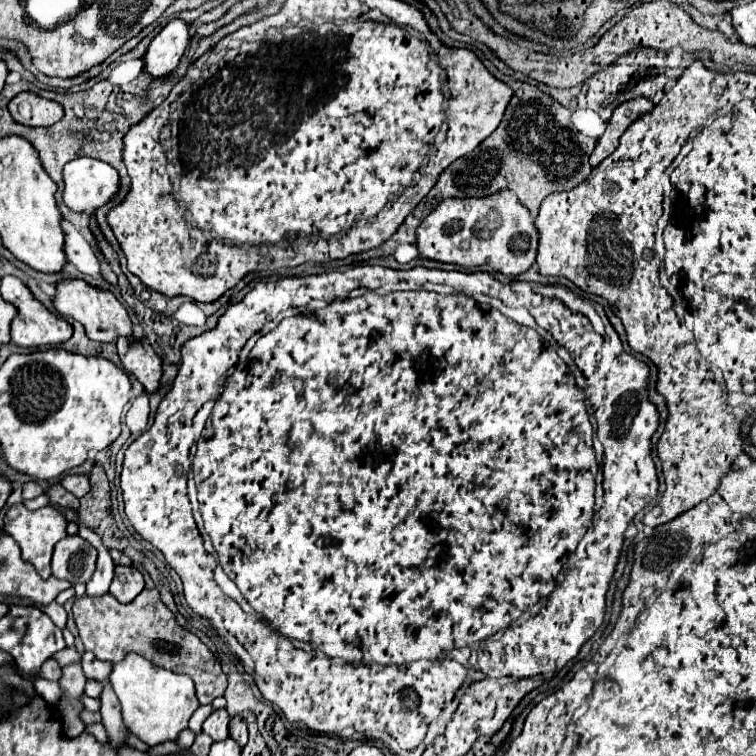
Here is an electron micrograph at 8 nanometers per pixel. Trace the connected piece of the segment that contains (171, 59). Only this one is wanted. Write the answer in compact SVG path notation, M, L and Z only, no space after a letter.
M170 20L148 46L144 56L146 72L150 72L154 78L170 74L184 56L190 38L190 24L186 20Z

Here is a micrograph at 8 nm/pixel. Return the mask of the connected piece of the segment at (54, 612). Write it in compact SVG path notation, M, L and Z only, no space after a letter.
M52 602L48 606L40 606L40 610L44 610L54 620L56 626L66 628L66 610L64 610L64 606L60 606L58 602Z

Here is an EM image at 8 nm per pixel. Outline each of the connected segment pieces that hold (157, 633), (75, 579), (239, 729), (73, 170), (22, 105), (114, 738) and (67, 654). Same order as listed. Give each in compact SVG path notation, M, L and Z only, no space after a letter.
M144 588L128 604L118 602L112 594L104 594L100 598L76 598L72 614L84 648L92 652L98 660L108 660L116 664L126 654L136 652L156 666L168 668L176 674L188 674L196 684L196 696L200 704L210 704L216 696L224 696L228 682L218 658L208 650L206 644L200 642L198 636L178 626L174 614L164 606L156 588Z
M66 536L62 538L52 556L52 574L64 578L70 584L86 584L96 570L98 552L84 538Z
M234 716L232 720L230 720L230 738L242 738L238 744L242 746L242 742L244 742L244 746L246 746L246 742L248 742L248 728L246 728L246 722L242 720L242 716Z
M74 158L64 166L64 204L74 212L92 214L118 190L118 172L96 158Z
M20 92L10 100L10 114L16 122L26 126L52 126L62 118L64 108L34 92Z
M110 682L104 684L100 702L102 702L102 708L100 708L102 724L106 726L106 732L110 736L110 742L114 746L124 744L124 738L122 738L124 736L124 724L122 724L122 714L120 714L120 702L118 702L118 698L116 698Z
M64 648L64 650L60 650L58 654L54 654L54 658L60 662L61 667L82 660L82 656L76 652L76 648Z

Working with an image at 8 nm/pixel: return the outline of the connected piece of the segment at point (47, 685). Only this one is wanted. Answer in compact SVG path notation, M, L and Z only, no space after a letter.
M39 678L34 681L34 687L36 692L38 692L48 704L54 704L62 697L62 690L58 682Z

